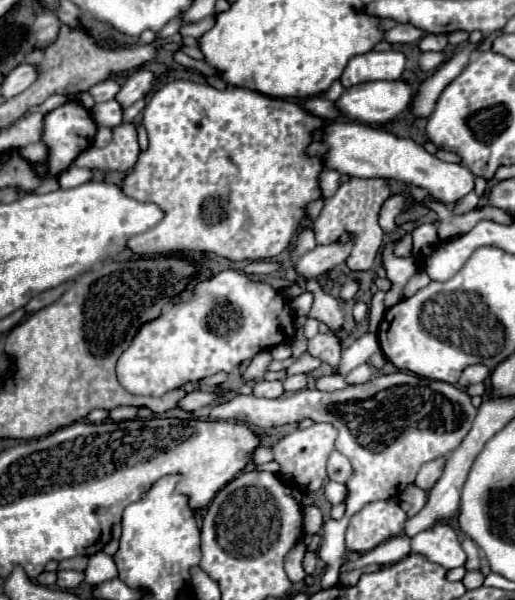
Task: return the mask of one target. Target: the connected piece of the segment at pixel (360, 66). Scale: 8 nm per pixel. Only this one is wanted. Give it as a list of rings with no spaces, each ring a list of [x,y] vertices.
[[[397,50],[365,52],[353,56],[341,74],[345,88],[371,82],[371,80],[397,80],[405,70],[405,56]]]

